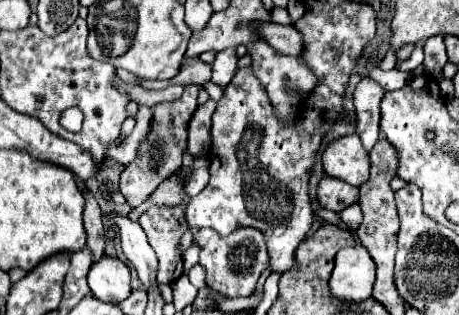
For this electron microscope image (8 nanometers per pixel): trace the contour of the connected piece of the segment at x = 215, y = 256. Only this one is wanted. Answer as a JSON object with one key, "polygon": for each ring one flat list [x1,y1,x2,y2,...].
{"polygon":[[240,227,228,237,220,237,212,229,200,229,194,241,202,247,200,265,206,269,206,285,222,297,250,297,260,273,268,269,268,251,264,235,252,227]]}

